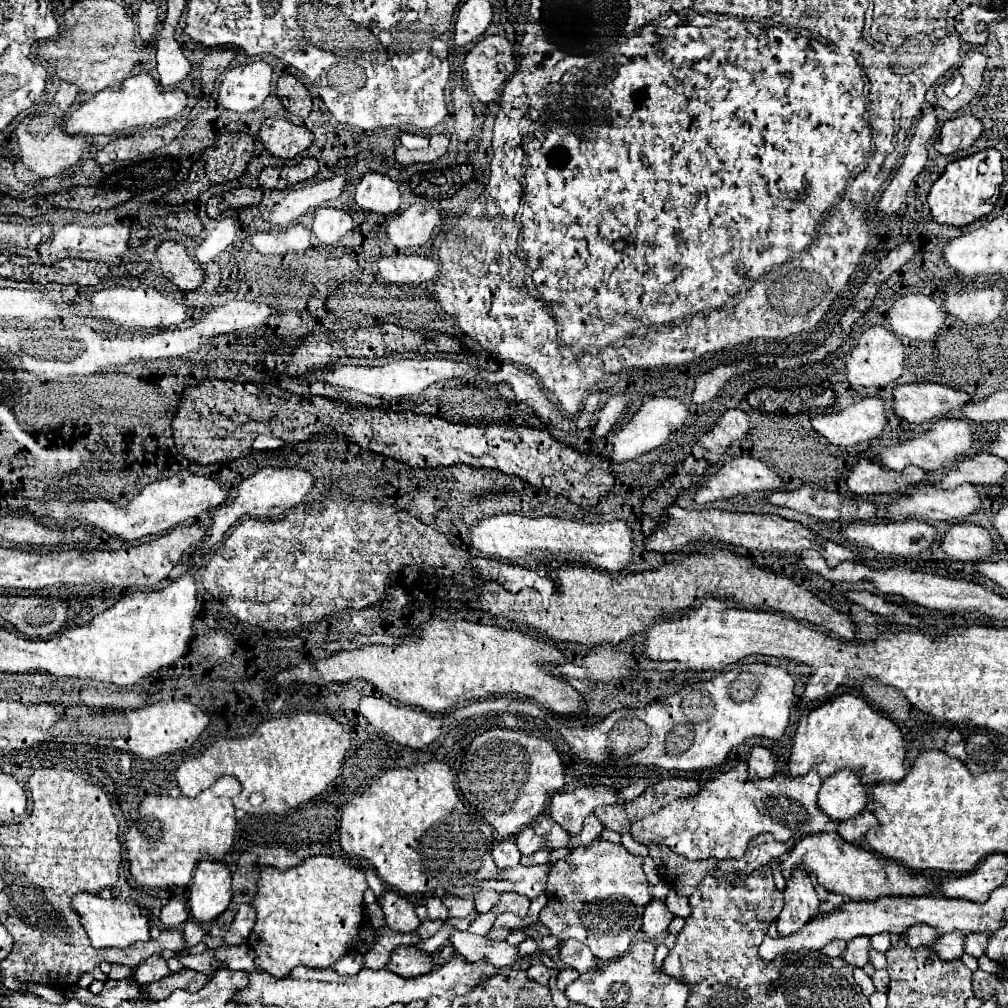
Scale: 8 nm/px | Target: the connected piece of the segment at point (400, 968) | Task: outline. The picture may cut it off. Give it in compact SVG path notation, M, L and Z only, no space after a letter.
M397 947L391 953L391 961L385 965L385 969L393 971L395 975L401 977L417 977L417 975L425 975L433 969L433 959L425 953L421 953L419 949L411 947Z

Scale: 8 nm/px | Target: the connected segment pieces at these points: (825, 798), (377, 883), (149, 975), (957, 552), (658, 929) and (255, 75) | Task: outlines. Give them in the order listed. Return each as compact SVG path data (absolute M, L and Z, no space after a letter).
M843 769L823 781L817 803L833 821L845 821L863 813L869 803L869 791L857 773Z
M359 861L357 862L357 865L359 865L359 867L365 871L368 887L374 891L377 902L379 902L384 891L384 886L382 885L383 882L378 877L376 872L370 868L365 861Z
M153 955L149 957L147 961L143 961L141 965L137 965L135 973L133 973L133 979L135 983L139 985L149 985L153 981L159 981L161 977L169 975L169 969L167 969L167 963L159 957L159 955Z
M957 523L949 527L941 539L941 547L957 561L989 559L997 551L991 533L973 523Z
M651 899L651 903L645 907L645 913L643 913L643 927L641 931L645 933L645 937L649 941L655 941L655 943L661 943L663 937L667 935L667 927L673 919L673 913L667 909L665 901L663 899Z
M265 61L229 69L219 87L219 103L231 111L247 113L263 105L271 93L271 65Z

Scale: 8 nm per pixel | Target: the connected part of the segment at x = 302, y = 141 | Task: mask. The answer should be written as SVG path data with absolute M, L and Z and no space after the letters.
M269 117L263 121L257 137L271 155L293 159L313 143L313 133L307 127L289 123L283 117Z

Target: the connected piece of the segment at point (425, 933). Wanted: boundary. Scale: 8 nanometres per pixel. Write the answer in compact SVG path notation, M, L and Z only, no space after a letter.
M436 920L436 921L424 921L420 924L416 930L419 933L419 936L422 940L428 939L434 936L444 925L445 921Z

